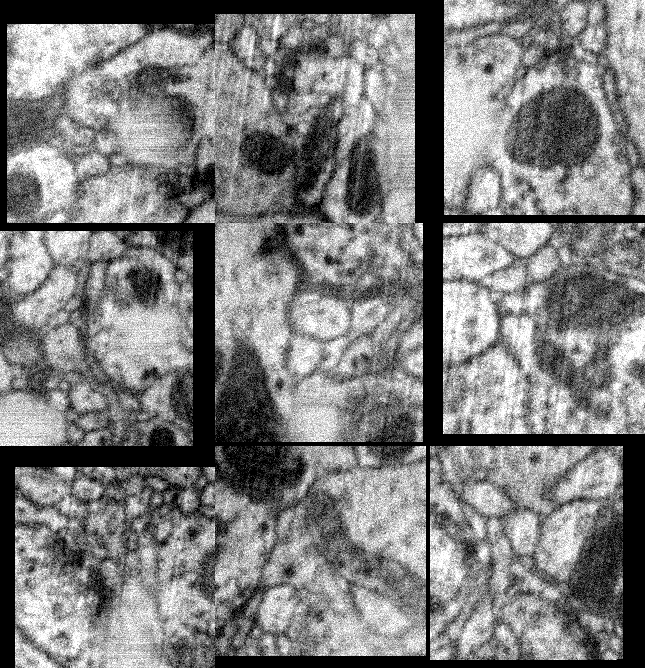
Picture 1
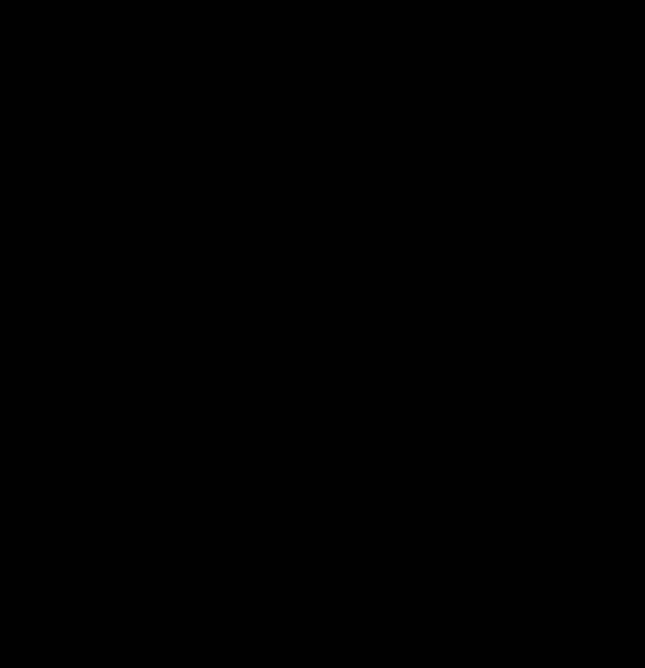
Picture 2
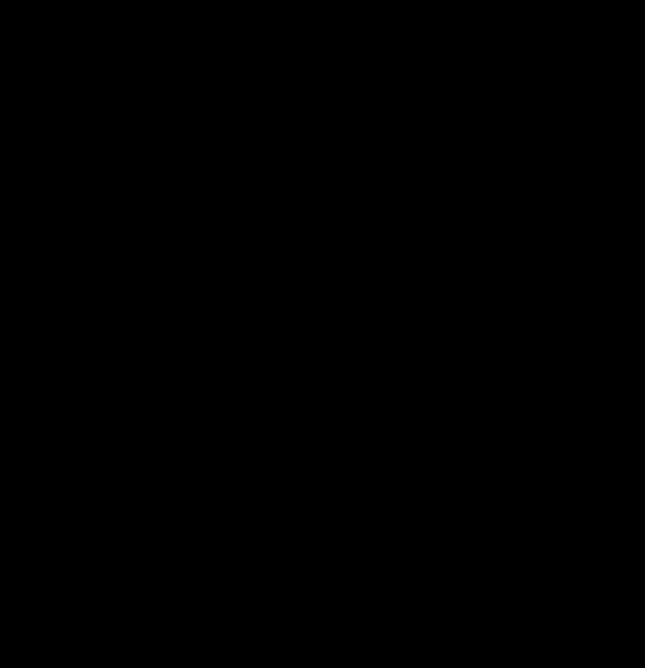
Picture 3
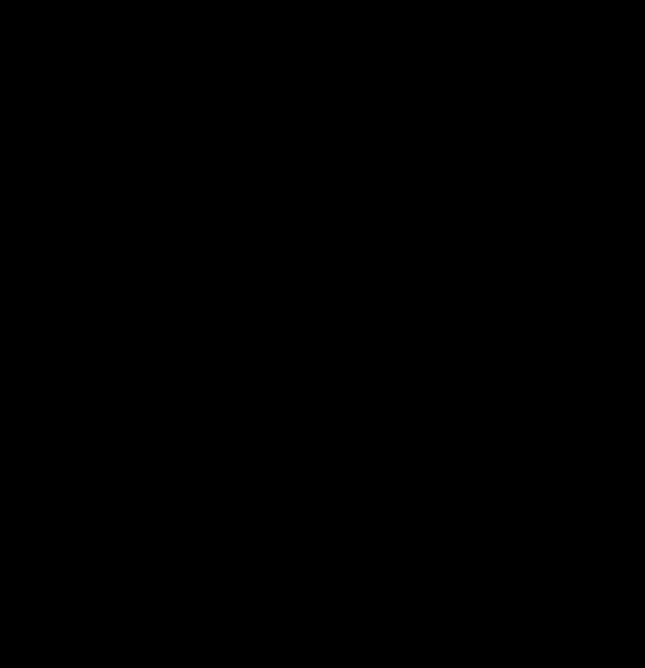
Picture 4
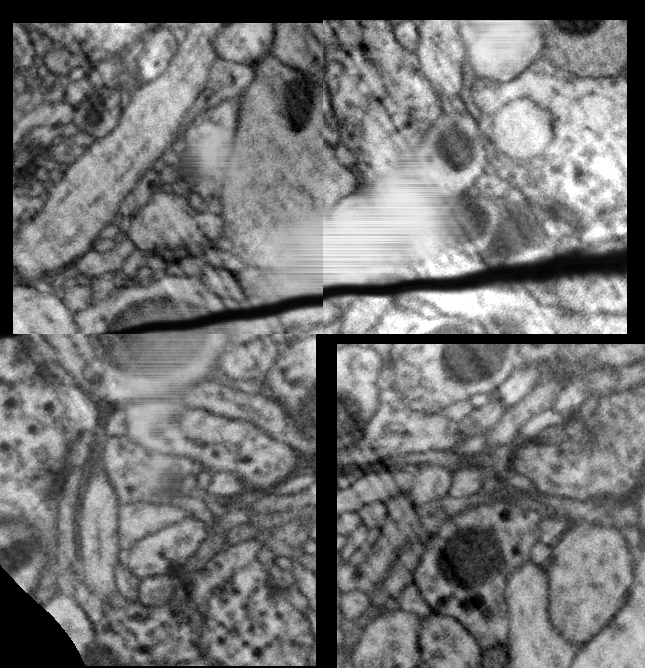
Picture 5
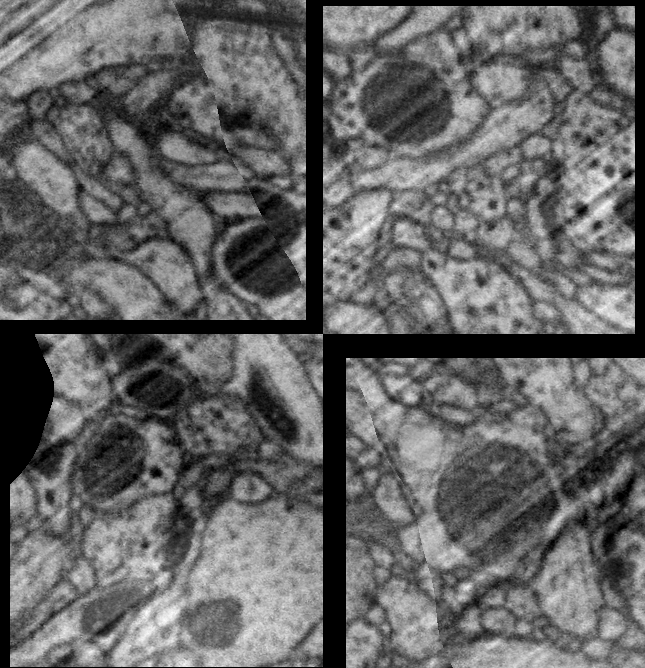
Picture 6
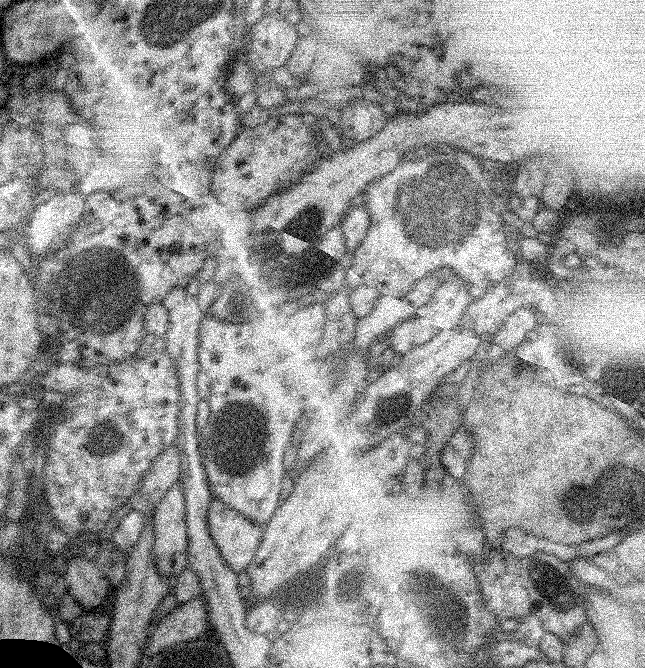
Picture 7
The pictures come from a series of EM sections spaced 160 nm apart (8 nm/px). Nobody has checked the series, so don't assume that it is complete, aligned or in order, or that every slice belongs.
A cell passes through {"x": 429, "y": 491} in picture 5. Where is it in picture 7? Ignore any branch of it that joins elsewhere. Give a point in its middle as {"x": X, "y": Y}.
{"x": 256, "y": 395}

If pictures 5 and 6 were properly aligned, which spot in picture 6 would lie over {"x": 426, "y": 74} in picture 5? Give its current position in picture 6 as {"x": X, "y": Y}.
{"x": 89, "y": 518}

